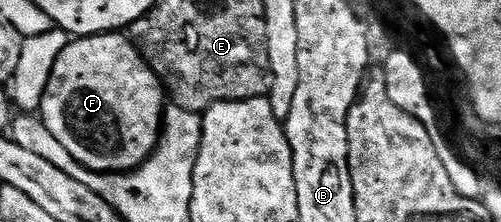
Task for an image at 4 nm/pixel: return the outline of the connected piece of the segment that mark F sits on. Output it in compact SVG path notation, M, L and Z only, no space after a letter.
M104 32L100 36L80 36L66 43L64 50L60 50L60 54L56 58L56 66L52 66L52 78L48 78L48 86L44 90L40 118L48 126L52 138L56 138L56 142L60 142L60 146L64 146L64 150L68 150L68 154L72 154L72 158L83 164L88 170L93 172L132 172L154 153L158 137L162 135L164 89L162 83L158 81L157 74L150 69L148 62L139 54L137 46L130 41L129 35Z

